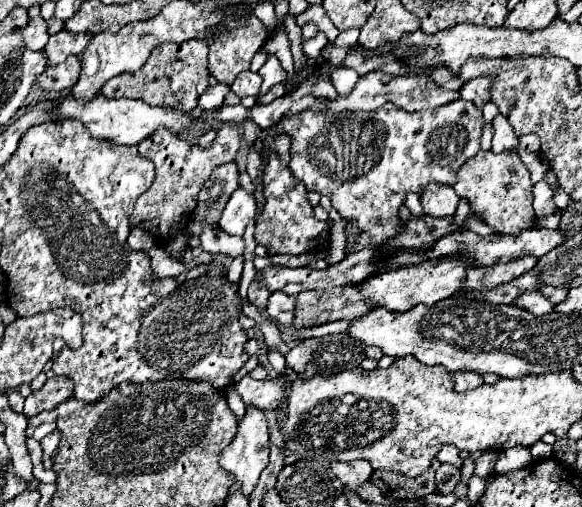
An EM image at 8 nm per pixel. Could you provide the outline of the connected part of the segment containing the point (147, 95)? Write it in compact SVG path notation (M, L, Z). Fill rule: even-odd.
M186 40L182 44L164 44L164 48L156 48L156 54L152 54L140 70L110 78L102 86L102 94L108 98L140 98L150 106L190 112L196 108L200 94L206 92L208 76L208 44L204 40Z

